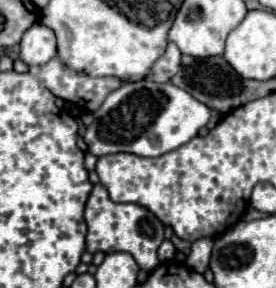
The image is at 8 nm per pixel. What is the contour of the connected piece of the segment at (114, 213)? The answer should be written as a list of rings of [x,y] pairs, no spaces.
[[[97,183],[93,185],[93,191],[87,199],[85,205],[85,221],[89,227],[87,233],[87,251],[103,251],[103,253],[113,253],[113,251],[127,251],[135,257],[139,267],[143,271],[153,271],[159,261],[157,261],[157,249],[165,239],[165,225],[145,207],[133,205],[133,203],[115,203],[109,199],[107,189]]]

